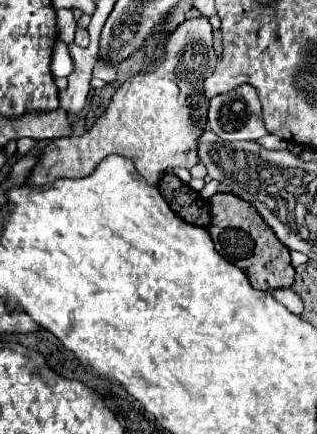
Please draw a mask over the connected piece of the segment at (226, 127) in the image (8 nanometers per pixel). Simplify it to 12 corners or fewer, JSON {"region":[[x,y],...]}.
{"region":[[241,85],[209,101],[223,141],[267,135],[257,91]]}

